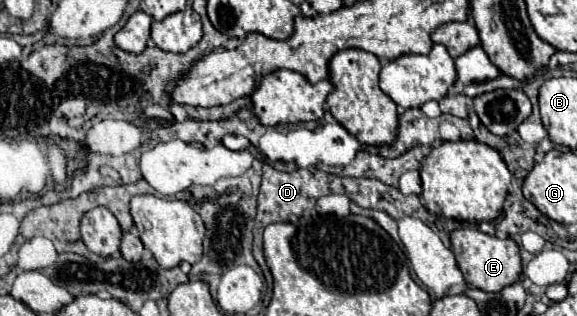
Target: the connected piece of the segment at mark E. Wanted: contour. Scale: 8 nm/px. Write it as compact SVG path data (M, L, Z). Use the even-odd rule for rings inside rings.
M459 228L451 232L451 250L457 258L457 266L469 286L475 286L485 292L499 292L501 288L517 282L521 278L521 256L519 246L511 238L497 238L483 234L477 228Z

